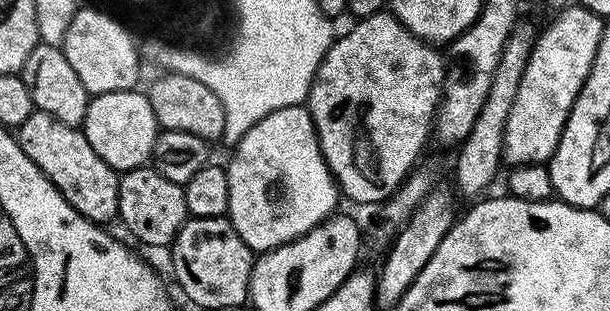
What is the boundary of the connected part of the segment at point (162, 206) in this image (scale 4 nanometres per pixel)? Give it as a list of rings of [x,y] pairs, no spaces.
[[[153,167],[125,170],[118,179],[117,220],[146,245],[173,245],[180,227],[188,220],[182,186],[172,183],[172,179],[164,179]]]

